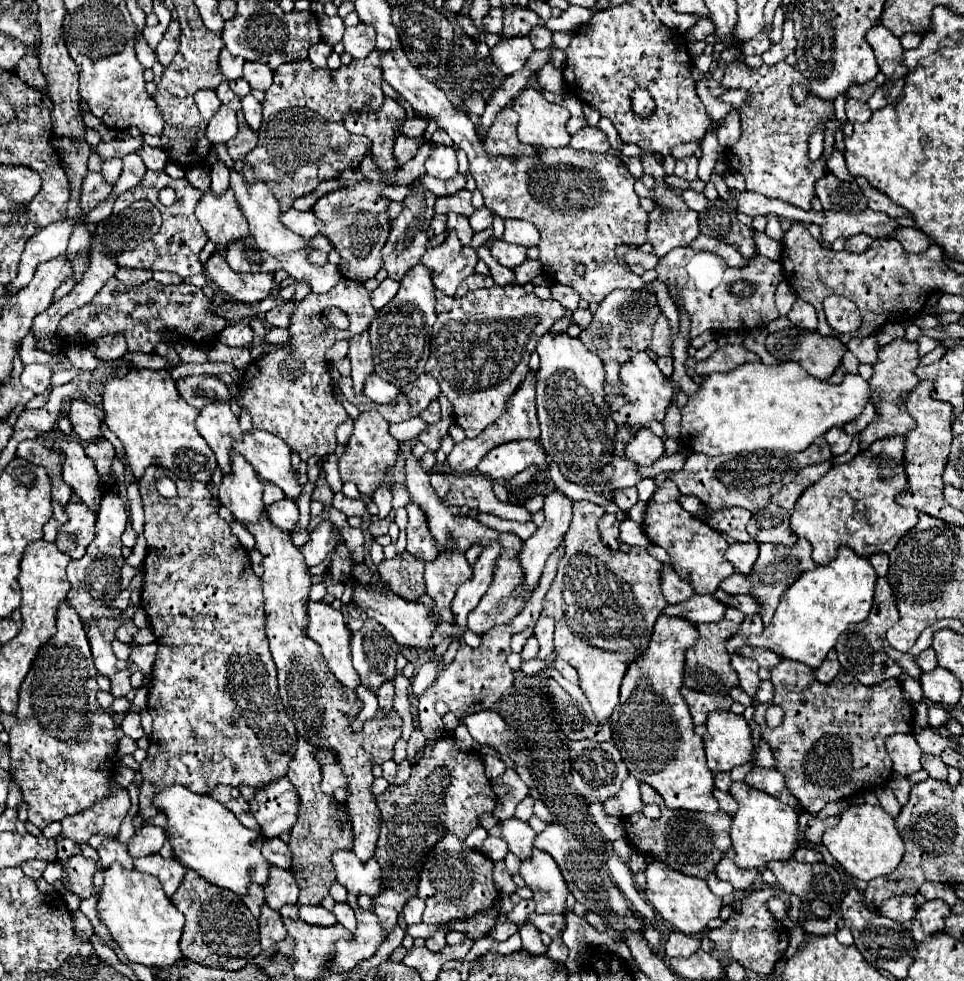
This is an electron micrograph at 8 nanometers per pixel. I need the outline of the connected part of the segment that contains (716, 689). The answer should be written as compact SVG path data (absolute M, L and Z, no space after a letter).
M727 608L725 616L715 624L697 624L699 640L695 646L687 650L687 662L685 662L685 686L691 690L707 692L707 694L729 694L733 686L739 686L739 678L735 676L735 670L729 662L729 652L725 650L725 642L739 630L739 624L743 622L743 614L737 608Z

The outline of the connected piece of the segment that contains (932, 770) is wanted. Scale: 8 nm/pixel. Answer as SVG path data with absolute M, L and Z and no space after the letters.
M923 754L923 758L921 758L921 766L929 772L931 778L935 778L935 780L947 780L947 766L941 762L939 756Z

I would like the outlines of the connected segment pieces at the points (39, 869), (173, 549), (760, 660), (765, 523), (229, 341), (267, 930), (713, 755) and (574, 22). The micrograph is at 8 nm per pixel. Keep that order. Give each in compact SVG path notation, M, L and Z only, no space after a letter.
M29 860L29 862L23 862L23 864L21 864L21 870L23 870L29 878L37 880L37 878L41 878L45 866L47 866L47 862L43 862L43 860Z
M149 466L139 480L147 538L141 604L157 644L147 700L147 710L153 716L153 742L143 760L143 786L139 796L139 816L145 820L153 818L151 800L165 786L183 784L197 794L209 794L217 784L247 784L259 788L285 776L287 764L297 748L297 730L287 718L277 690L277 670L265 634L261 578L251 570L249 552L219 516L221 502L209 494L203 482L175 476L177 496L163 498L155 490L155 480L161 476L171 474L165 468Z
M741 646L741 648L735 650L735 654L745 656L745 658L753 658L753 660L757 660L757 664L763 666L763 668L773 668L775 664L779 664L779 656L775 656L775 652L767 652L765 648Z
M769 504L767 508L751 516L751 522L747 524L747 534L757 544L771 542L771 544L793 546L797 542L795 534L791 534L789 530L789 512L775 504Z
M233 324L233 326L227 326L221 334L219 334L219 340L227 346L251 346L253 342L253 330L247 326L247 324Z
M263 904L263 908L261 908L259 932L261 932L261 948L263 950L281 942L287 936L287 930L283 928L283 922L281 922L281 914L277 910L269 908L267 904Z
M715 710L709 714L705 726L707 732L703 742L707 764L713 774L729 772L751 760L751 728L743 716L737 716L731 710Z
M571 6L571 8L565 10L559 18L551 18L551 20L547 20L545 28L551 28L553 32L575 30L575 28L579 28L581 24L585 24L591 16L593 16L593 8L587 10L587 8L575 8L575 6Z

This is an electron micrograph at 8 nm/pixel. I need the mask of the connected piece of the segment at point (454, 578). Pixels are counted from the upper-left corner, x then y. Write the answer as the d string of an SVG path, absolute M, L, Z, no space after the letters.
M457 548L439 552L433 562L425 564L425 584L427 594L433 598L435 608L443 622L453 624L455 618L451 616L451 600L463 584L463 580L471 578L471 564L467 562L465 554Z

